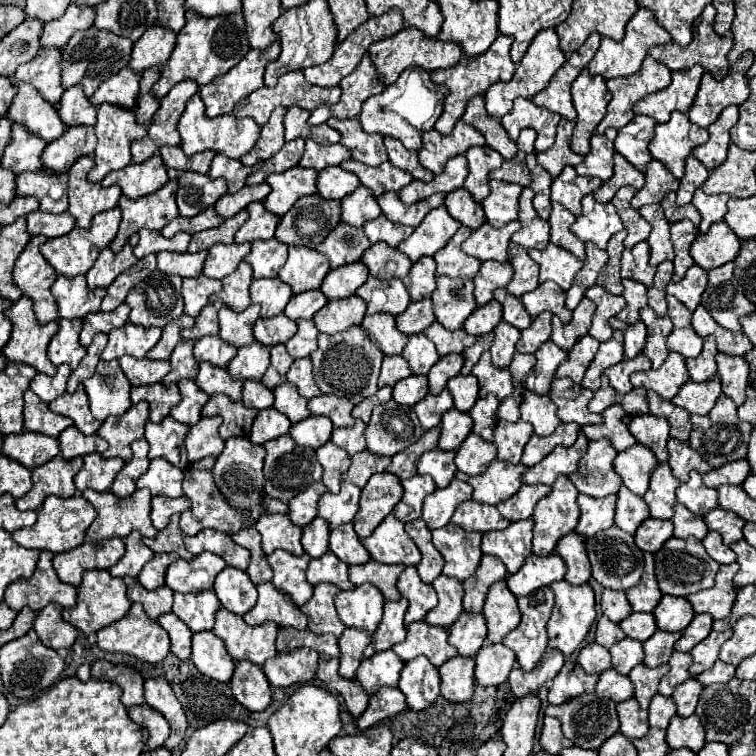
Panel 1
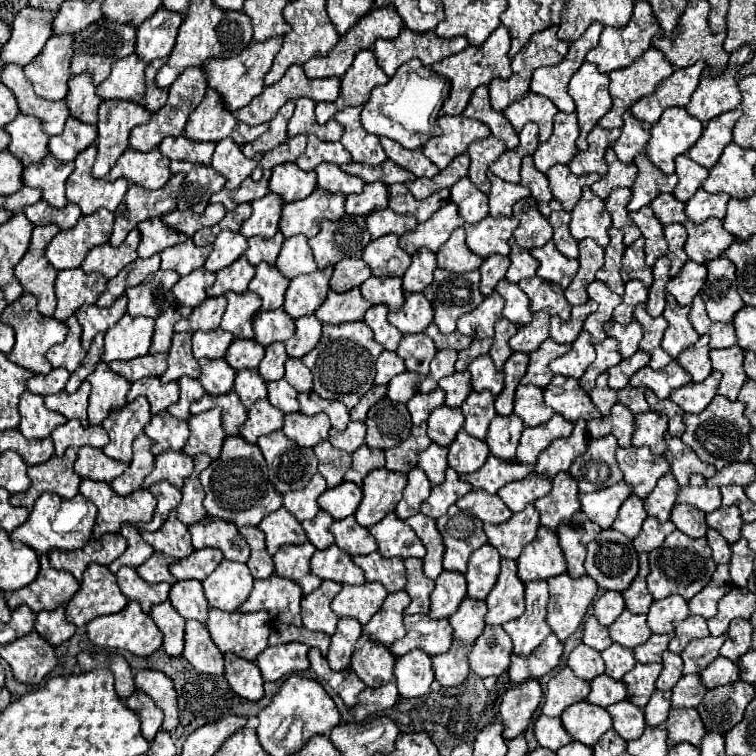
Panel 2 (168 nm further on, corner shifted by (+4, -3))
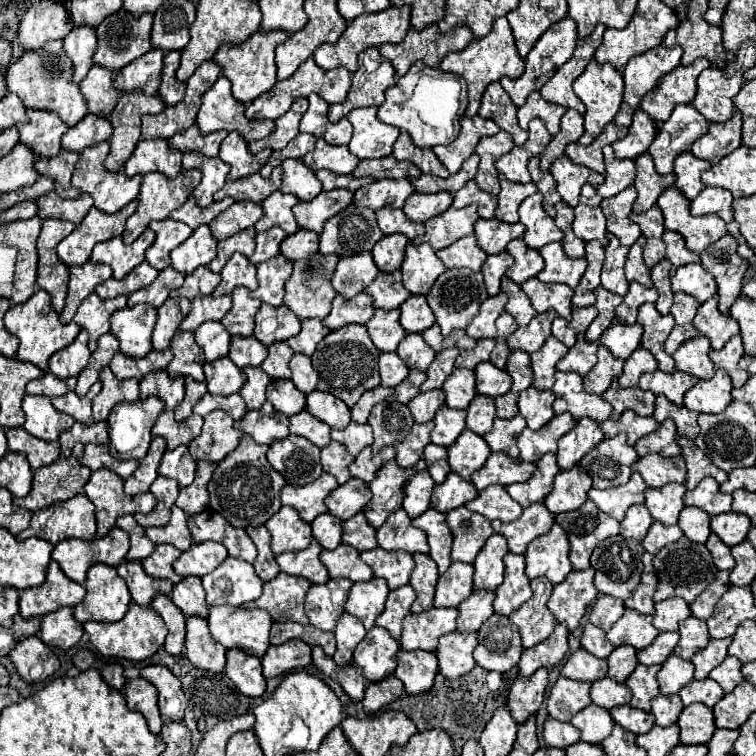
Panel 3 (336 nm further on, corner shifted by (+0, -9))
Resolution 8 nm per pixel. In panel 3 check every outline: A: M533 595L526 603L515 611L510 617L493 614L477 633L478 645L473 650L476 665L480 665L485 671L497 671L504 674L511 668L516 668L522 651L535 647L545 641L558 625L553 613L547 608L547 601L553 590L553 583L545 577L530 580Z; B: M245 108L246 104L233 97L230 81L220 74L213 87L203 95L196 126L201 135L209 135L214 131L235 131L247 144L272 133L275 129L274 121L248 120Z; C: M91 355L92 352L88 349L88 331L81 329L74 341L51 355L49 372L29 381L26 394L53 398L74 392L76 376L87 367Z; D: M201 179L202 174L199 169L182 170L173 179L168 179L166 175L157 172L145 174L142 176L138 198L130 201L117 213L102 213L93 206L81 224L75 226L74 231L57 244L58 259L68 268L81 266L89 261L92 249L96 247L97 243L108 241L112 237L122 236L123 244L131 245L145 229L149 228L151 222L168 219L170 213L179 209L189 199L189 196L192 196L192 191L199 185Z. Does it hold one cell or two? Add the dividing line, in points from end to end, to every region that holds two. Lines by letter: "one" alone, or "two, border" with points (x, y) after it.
A: two, border (508, 617), (517, 628), (521, 645), (524, 648)
B: one
C: two, border (49, 372), (61, 378), (75, 376)
D: two, border (138, 198), (135, 210), (124, 224), (122, 235)

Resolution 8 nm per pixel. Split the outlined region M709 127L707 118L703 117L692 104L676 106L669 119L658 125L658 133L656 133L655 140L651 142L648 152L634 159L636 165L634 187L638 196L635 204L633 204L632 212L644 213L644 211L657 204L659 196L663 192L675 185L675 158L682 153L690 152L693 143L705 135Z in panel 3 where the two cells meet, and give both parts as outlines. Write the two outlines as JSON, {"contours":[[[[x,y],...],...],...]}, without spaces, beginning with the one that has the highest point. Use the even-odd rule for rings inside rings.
{"contours":[[[[692,104],[676,106],[669,119],[658,125],[658,133],[649,146],[655,171],[659,175],[673,173],[675,158],[690,152],[693,143],[705,135],[709,127],[707,118]]],[[[649,152],[639,155],[634,161],[636,165],[634,187],[638,196],[633,204],[632,212],[644,213],[657,204],[659,196],[663,192],[675,185],[676,176],[674,172],[668,175],[659,175],[655,171],[653,158]]]]}

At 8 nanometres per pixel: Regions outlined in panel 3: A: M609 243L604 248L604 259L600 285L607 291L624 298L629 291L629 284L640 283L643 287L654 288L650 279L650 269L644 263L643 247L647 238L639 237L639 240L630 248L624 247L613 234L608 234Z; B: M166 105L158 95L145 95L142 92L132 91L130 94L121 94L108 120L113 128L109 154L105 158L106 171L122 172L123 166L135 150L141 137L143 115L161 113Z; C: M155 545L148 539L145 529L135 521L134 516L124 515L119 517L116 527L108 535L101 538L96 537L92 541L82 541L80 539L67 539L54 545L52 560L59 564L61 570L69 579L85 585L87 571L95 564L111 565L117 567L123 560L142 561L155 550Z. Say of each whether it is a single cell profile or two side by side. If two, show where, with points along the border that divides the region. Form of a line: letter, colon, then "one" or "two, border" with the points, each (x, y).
A: two, border (629, 248), (624, 262), (624, 274), (629, 283)
B: one
C: two, border (116, 527), (121, 528), (129, 538), (129, 548), (124, 557), (125, 559)

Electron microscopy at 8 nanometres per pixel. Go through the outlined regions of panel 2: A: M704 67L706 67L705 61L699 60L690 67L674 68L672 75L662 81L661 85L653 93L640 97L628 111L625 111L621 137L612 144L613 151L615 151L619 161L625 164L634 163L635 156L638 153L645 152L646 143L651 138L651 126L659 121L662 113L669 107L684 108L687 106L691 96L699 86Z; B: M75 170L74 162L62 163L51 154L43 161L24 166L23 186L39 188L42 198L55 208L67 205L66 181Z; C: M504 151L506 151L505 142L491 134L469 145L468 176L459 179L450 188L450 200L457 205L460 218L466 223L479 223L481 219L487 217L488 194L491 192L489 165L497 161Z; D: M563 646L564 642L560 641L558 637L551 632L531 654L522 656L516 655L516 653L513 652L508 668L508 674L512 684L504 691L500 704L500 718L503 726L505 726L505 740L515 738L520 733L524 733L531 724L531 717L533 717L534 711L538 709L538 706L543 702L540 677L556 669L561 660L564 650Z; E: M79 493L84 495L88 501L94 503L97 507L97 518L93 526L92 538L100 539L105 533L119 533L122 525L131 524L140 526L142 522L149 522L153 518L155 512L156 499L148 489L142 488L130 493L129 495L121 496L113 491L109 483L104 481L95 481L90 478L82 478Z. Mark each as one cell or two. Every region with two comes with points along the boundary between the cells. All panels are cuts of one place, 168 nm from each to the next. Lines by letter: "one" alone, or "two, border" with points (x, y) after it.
A: two, border (628, 111), (630, 110), (636, 116), (651, 124)
B: one
C: two, border (468, 175), (468, 178), (487, 194)
D: two, border (539, 679), (530, 677), (512, 684)
E: one

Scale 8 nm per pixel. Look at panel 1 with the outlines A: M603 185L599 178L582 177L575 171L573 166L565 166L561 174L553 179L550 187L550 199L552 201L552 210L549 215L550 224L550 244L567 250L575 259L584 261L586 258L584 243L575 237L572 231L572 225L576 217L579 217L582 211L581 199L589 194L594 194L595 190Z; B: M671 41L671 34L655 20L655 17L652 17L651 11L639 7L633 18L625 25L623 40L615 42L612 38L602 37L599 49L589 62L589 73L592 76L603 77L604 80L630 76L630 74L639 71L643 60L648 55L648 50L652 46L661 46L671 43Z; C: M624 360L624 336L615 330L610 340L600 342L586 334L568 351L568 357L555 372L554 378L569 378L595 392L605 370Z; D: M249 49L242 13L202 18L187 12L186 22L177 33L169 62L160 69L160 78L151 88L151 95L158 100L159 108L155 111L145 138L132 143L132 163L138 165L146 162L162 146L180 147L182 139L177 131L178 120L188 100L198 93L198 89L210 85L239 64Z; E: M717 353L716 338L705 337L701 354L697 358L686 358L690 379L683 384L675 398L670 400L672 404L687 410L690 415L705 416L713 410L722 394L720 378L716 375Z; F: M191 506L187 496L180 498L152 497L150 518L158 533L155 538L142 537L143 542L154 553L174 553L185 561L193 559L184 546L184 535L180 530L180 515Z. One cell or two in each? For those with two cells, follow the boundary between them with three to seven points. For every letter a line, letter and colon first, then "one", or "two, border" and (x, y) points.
A: two, border (552, 202), (557, 201), (576, 216)
B: one
C: two, border (600, 343), (588, 363), (580, 381), (581, 383)
D: two, border (198, 88), (191, 80), (180, 81), (158, 101)
E: two, border (715, 375), (702, 382), (695, 382), (690, 379)
F: two, border (179, 515), (176, 513), (158, 531)

